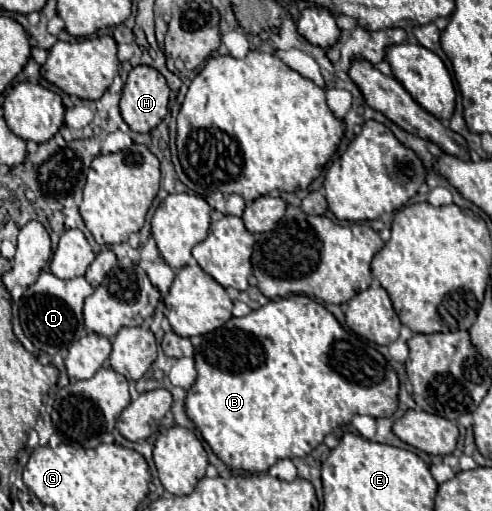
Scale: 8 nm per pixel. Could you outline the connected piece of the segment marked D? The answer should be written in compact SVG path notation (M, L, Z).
M41 272L37 282L27 288L23 298L21 328L25 336L47 354L63 352L87 334L83 324L83 302L89 294L93 294L93 288L85 278L61 280L49 272Z

